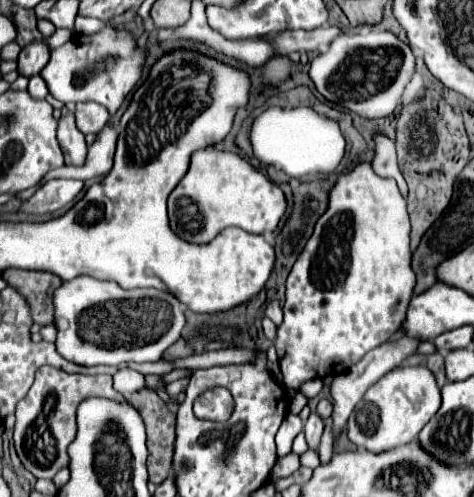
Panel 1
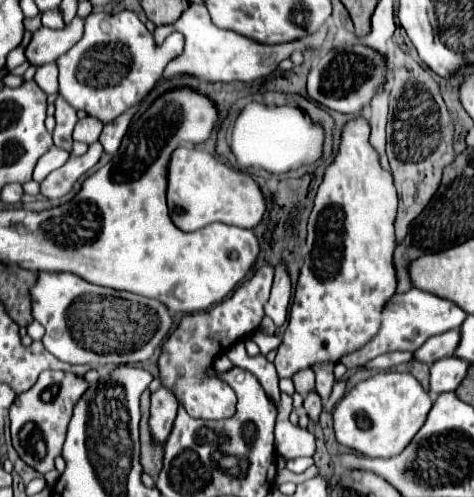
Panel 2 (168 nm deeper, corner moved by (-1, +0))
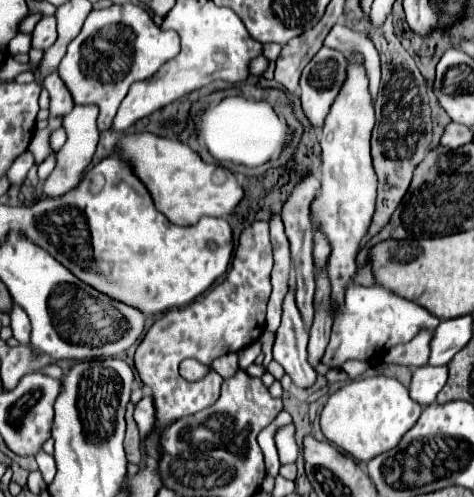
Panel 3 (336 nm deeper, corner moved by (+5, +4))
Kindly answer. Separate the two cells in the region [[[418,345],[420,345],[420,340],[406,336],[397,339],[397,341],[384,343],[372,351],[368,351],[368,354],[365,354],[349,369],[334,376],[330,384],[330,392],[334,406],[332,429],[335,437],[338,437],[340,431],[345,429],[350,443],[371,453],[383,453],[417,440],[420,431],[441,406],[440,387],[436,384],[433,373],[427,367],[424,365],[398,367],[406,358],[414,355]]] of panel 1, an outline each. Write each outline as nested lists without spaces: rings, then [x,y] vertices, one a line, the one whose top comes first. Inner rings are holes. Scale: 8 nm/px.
[[[401,337],[397,341],[390,341],[384,343],[380,347],[376,347],[372,351],[368,351],[355,365],[349,367],[341,374],[334,376],[332,383],[330,384],[331,400],[334,406],[332,411],[332,421],[333,421],[333,434],[338,437],[340,431],[346,428],[347,421],[351,413],[353,413],[353,408],[357,405],[357,402],[361,401],[362,396],[369,389],[370,385],[376,383],[383,375],[386,375],[392,369],[398,368],[398,366],[406,358],[414,355],[416,349],[420,345],[420,340]]]
[[[424,365],[395,368],[370,385],[346,424],[350,443],[371,453],[383,453],[417,440],[420,431],[441,406],[440,387]]]

